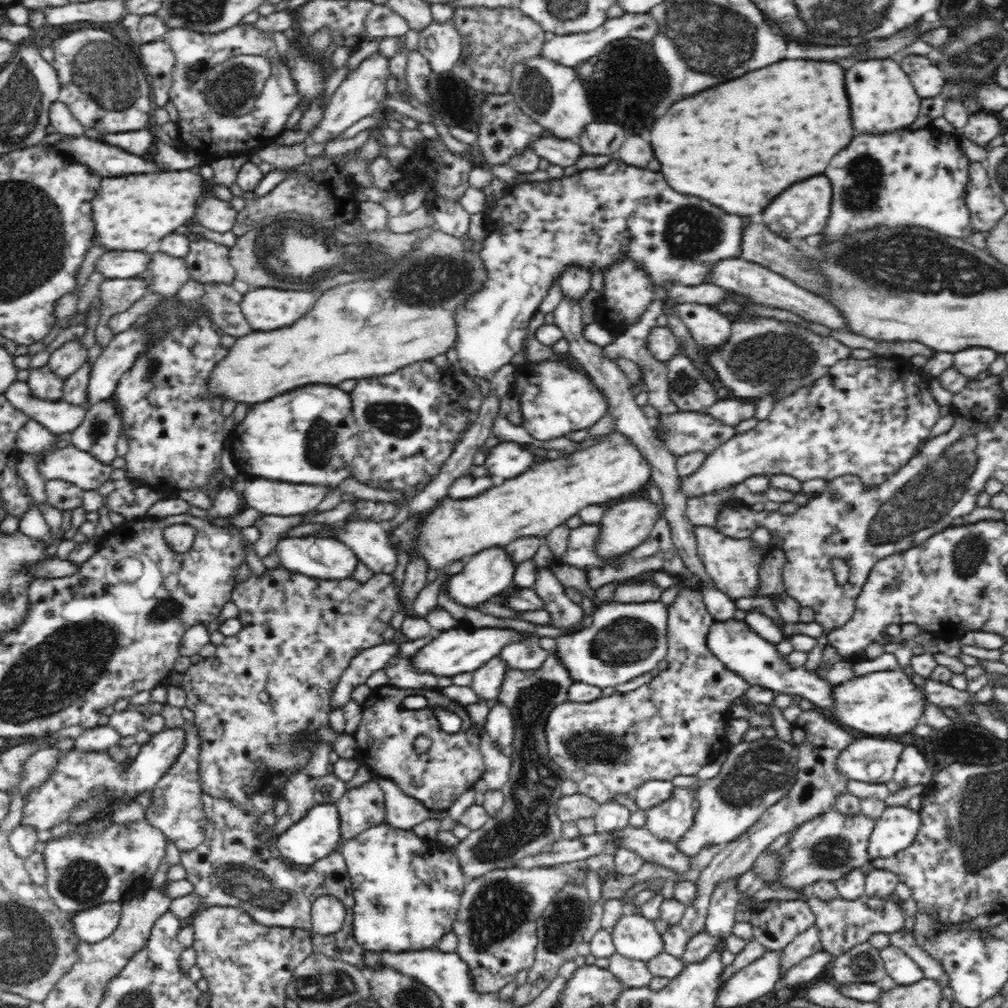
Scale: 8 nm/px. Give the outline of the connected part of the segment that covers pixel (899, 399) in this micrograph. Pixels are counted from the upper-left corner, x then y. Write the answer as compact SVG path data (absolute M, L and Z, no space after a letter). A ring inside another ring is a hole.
M875 356L868 359L859 360L856 358L848 357L843 361L838 361L828 371L826 376L819 378L812 386L800 388L796 390L791 396L784 397L780 401L776 401L773 409L770 411L768 418L758 421L756 427L748 430L744 433L738 433L731 436L726 442L723 442L720 446L716 447L711 453L707 454L702 465L700 465L694 474L690 476L680 477L680 489L686 497L700 496L706 493L715 493L729 486L736 486L746 480L749 476L754 475L766 475L771 477L772 475L786 474L790 475L802 482L806 480L812 480L812 478L823 478L826 481L835 480L835 478L843 477L847 474L858 475L860 481L864 482L866 486L876 486L880 482L887 479L891 474L894 474L897 470L903 468L908 461L920 450L922 442L930 439L930 430L938 419L940 418L940 406L938 402L934 400L934 396L930 392L928 387L918 388L918 384L906 384L904 377L913 378L913 372L918 370L912 370L911 367L906 365L905 361L895 364L883 358L882 356Z

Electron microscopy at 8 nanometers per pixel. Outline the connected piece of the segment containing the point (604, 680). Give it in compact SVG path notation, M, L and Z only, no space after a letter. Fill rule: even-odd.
M611 601L600 605L593 614L594 622L590 628L576 631L571 635L556 639L556 653L560 661L568 668L573 682L584 682L598 688L616 687L636 676L654 670L658 662L662 662L668 654L668 612L667 605L661 601L642 604L622 604Z

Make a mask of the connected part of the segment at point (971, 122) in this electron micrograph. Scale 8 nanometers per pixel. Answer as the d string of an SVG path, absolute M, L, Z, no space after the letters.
M993 112L974 113L968 118L961 135L979 147L987 148L991 140L1002 132L1001 118Z

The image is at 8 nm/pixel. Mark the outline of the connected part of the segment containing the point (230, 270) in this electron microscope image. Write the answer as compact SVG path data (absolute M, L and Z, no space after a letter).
M190 238L190 252L185 256L185 263L190 278L202 284L230 285L235 279L235 270L229 261L229 248L206 238Z

